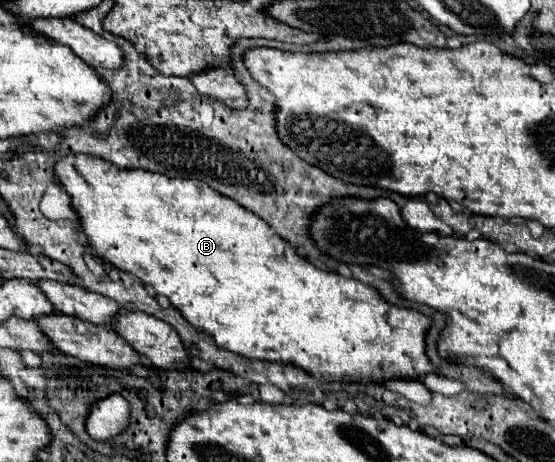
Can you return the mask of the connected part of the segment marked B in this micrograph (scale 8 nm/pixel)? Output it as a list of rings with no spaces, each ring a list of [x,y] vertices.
[[[68,154],[68,156],[60,158],[60,162],[56,162],[56,166],[52,170],[54,170],[54,178],[56,178],[58,186],[64,192],[68,192],[68,196],[72,200],[72,208],[74,208],[76,220],[80,222],[80,230],[84,230],[88,248],[92,248],[98,258],[116,266],[120,272],[136,276],[144,286],[150,286],[154,290],[154,294],[166,296],[170,300],[170,304],[176,310],[180,310],[180,314],[184,314],[184,318],[194,328],[204,330],[206,334],[212,334],[214,342],[220,348],[226,348],[230,352],[236,352],[236,354],[252,358],[252,360],[292,364],[292,366],[298,366],[304,370],[310,370],[312,376],[316,376],[320,380],[328,380],[328,382],[330,380],[370,382],[370,380],[382,380],[382,378],[418,380],[420,376],[424,376],[432,370],[432,366],[424,354],[424,332],[430,326],[430,320],[426,316],[422,316],[420,312],[410,310],[410,308],[400,308],[400,306],[388,304],[372,286],[366,286],[354,278],[344,278],[340,274],[326,272],[326,270],[320,270],[320,268],[308,264],[302,256],[296,254],[296,250],[288,242],[278,238],[274,234],[274,230],[268,224],[264,224],[256,214],[248,212],[246,208],[242,208],[240,204],[222,196],[220,192],[212,190],[204,182],[168,178],[168,176],[144,172],[144,170],[122,170],[110,162],[104,162],[104,158],[96,158],[90,154]]]

